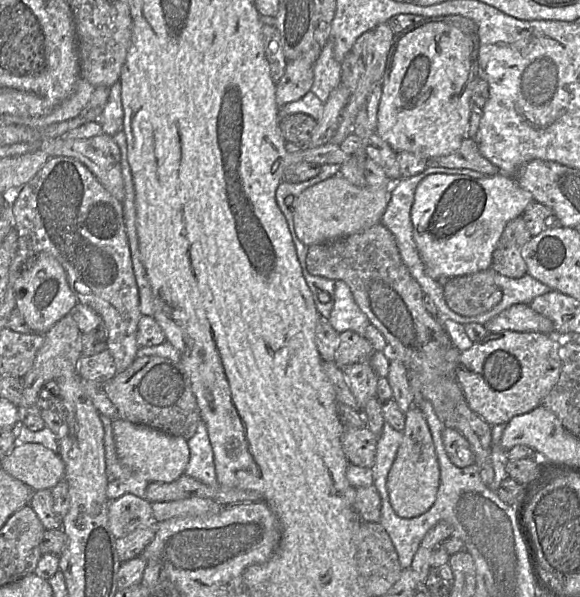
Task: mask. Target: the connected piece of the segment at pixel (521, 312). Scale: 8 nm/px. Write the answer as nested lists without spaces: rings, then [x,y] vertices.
[[[514,304],[483,325],[490,333],[505,330],[539,332],[556,336],[553,322],[527,304]]]

